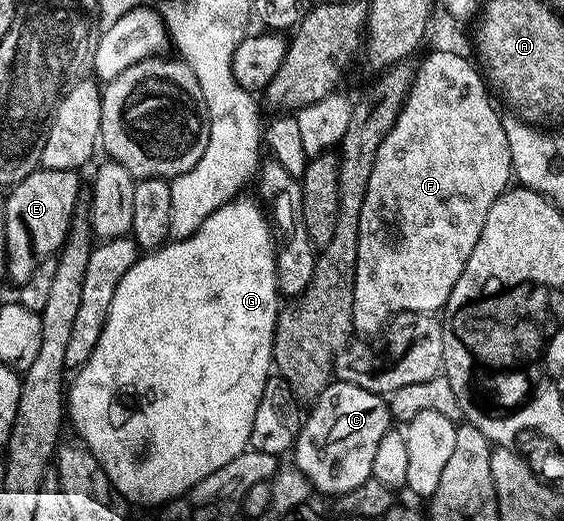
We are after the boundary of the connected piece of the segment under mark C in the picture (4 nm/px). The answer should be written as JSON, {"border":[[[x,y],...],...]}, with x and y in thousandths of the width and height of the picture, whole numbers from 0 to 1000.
{"border":[[[587,733],[550,785],[541,793],[535,821],[528,827],[528,846],[518,862],[520,896],[543,912],[559,946],[580,944],[587,956],[598,956],[613,944],[631,940],[638,925],[658,919],[656,904],[660,879],[667,879],[667,856],[674,856],[674,841],[681,841],[681,833],[693,827],[690,774],[672,754],[654,752],[629,737]]]}

